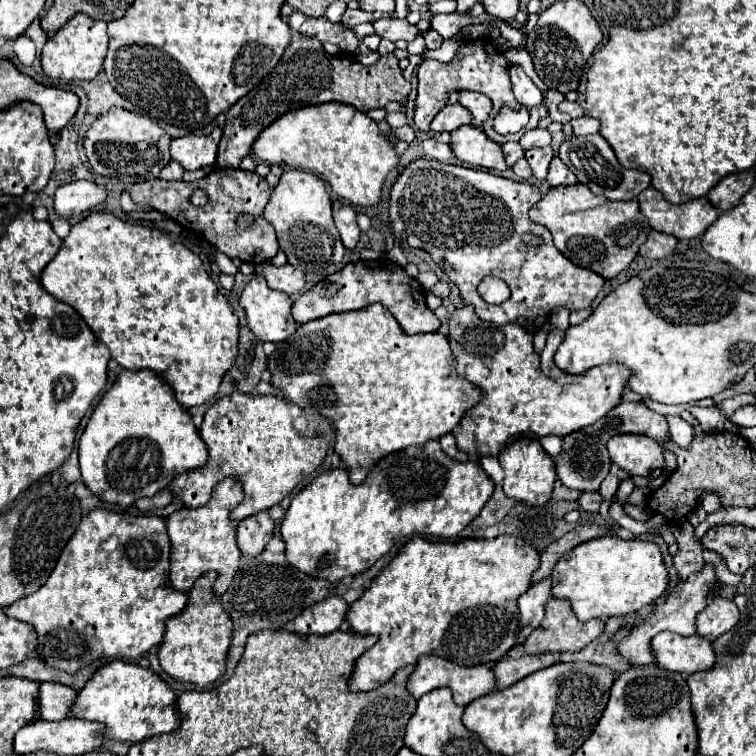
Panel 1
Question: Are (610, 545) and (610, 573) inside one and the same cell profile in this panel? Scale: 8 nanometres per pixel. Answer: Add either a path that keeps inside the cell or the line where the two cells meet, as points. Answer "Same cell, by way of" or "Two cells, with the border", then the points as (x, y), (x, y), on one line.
Same cell, by way of (603, 553)

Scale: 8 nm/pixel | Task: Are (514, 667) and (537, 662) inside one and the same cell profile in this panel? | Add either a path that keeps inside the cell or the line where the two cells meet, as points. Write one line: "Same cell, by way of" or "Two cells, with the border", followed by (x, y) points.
Same cell, by way of (525, 666)

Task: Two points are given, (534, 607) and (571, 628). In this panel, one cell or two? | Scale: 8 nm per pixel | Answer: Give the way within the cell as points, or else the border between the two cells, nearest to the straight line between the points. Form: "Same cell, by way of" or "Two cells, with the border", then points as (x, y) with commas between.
Two cells, with the border (524, 644), (526, 638), (542, 623), (546, 604), (552, 598)

